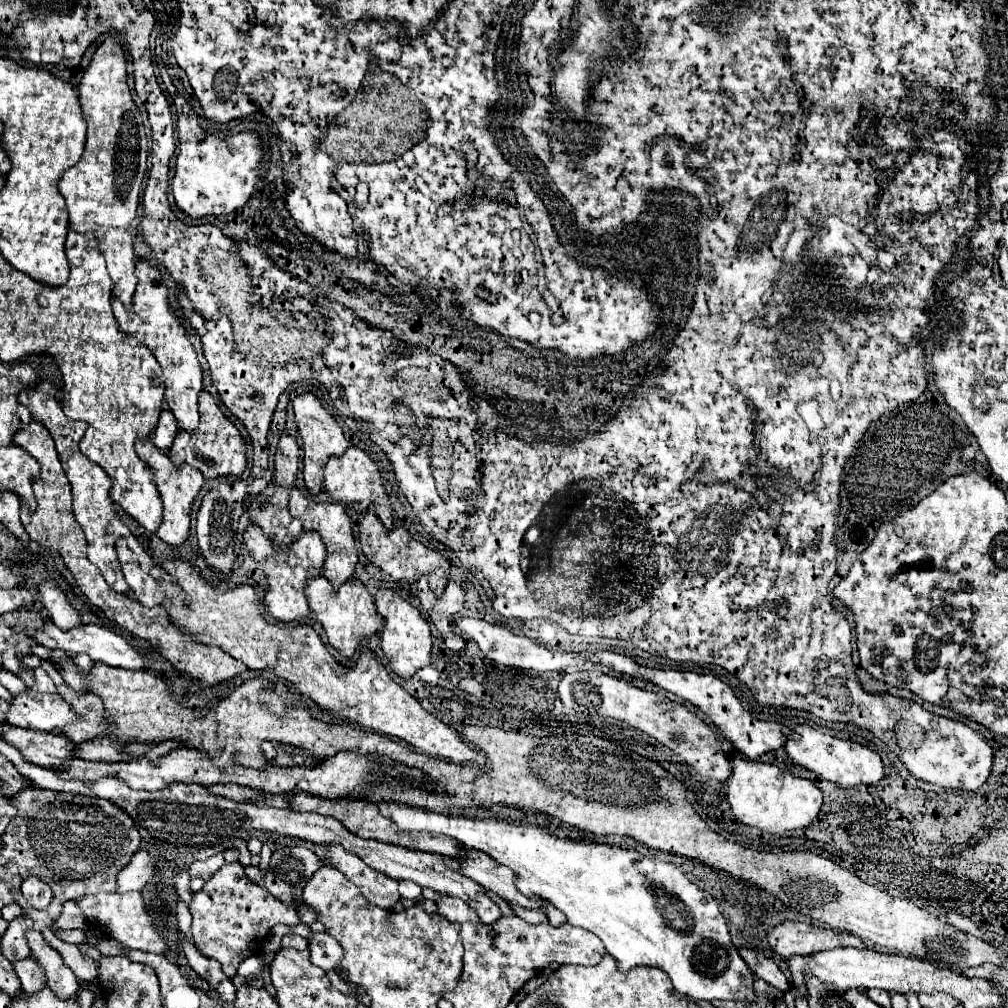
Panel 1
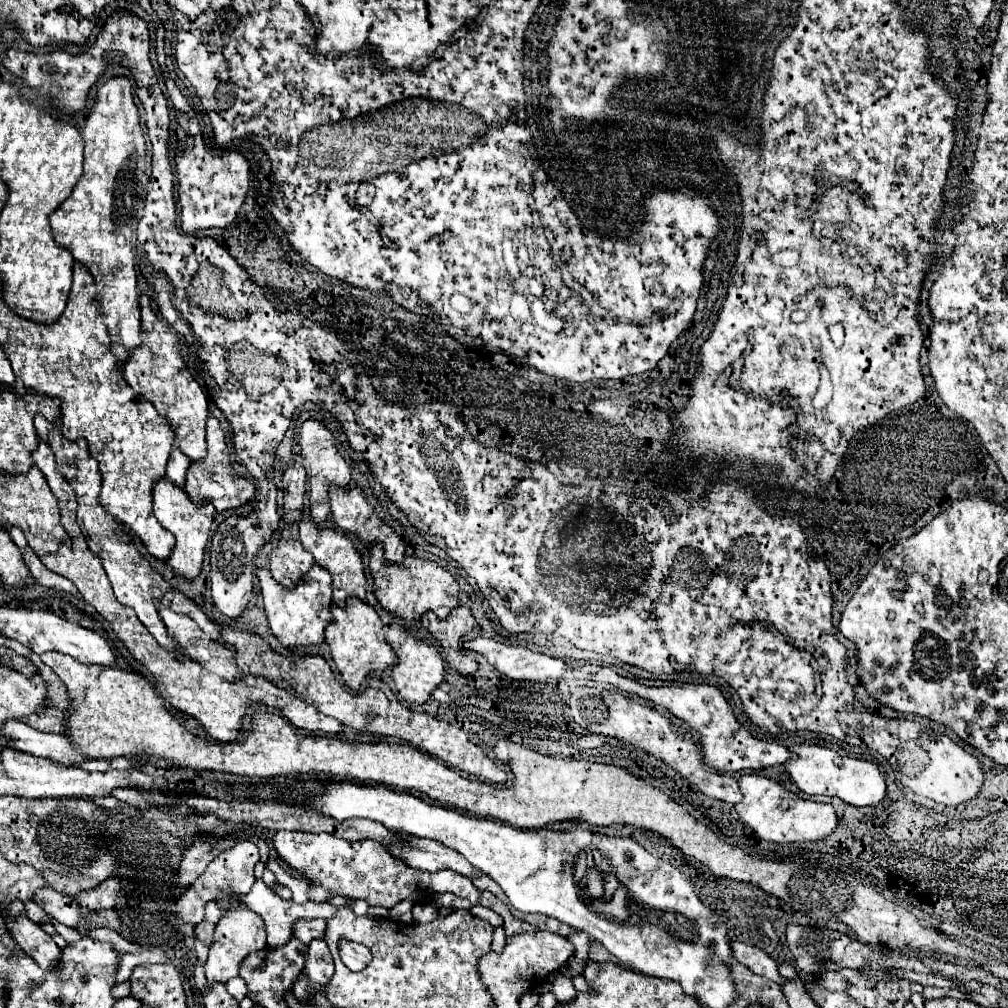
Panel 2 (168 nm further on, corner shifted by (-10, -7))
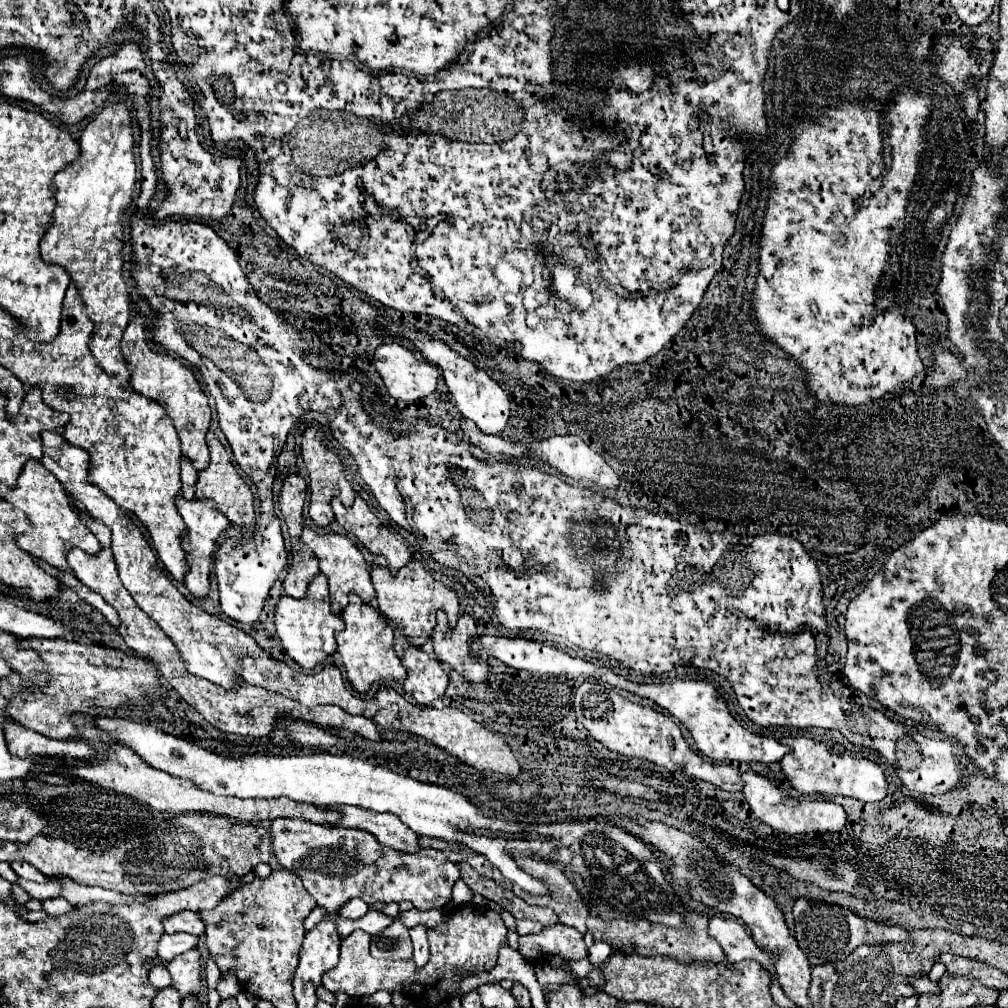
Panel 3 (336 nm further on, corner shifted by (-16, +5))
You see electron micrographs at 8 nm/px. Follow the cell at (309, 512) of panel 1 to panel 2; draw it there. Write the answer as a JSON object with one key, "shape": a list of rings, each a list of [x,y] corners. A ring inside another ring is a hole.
{"shape":[[[302,520],[300,522],[300,542],[314,556],[316,564],[320,564],[322,568],[326,568],[330,572],[330,576],[332,576],[332,602],[336,606],[342,606],[348,596],[356,596],[360,600],[366,598],[366,574],[364,574],[362,558],[348,536],[336,534],[330,528],[320,528],[310,520],[308,522]]]}

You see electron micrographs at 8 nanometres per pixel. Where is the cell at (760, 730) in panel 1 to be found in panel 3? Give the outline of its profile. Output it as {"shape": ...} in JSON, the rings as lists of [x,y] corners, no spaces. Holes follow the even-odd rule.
{"shape":[[[610,670],[604,676],[600,676],[600,680],[608,682],[614,688],[624,688],[624,690],[630,690],[630,692],[642,696],[642,698],[650,698],[658,706],[666,708],[674,718],[678,718],[682,724],[686,724],[686,728],[692,732],[692,738],[696,740],[698,750],[710,760],[716,760],[716,762],[736,760],[736,762],[766,762],[766,764],[770,764],[770,762],[780,762],[782,756],[792,752],[790,746],[784,746],[776,738],[756,736],[756,734],[748,732],[740,722],[736,722],[732,718],[724,698],[708,682],[676,680],[670,684],[636,684],[636,682],[630,682],[624,676],[618,676]]]}

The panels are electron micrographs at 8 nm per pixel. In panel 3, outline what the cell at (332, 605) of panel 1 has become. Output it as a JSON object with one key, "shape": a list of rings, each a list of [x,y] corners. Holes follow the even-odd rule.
{"shape":[[[352,594],[348,606],[342,610],[342,620],[346,622],[346,628],[342,632],[336,632],[336,644],[346,668],[346,676],[356,692],[368,692],[370,684],[384,678],[394,678],[398,682],[406,678],[406,668],[402,666],[402,660],[392,648],[394,630],[378,608],[364,604],[360,596]]]}

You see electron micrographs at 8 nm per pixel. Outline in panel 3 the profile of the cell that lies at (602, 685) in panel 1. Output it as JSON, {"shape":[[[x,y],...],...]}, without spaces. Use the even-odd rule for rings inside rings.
{"shape":[[[582,682],[576,688],[574,710],[576,710],[576,718],[592,734],[592,738],[602,742],[610,750],[616,750],[624,756],[654,762],[654,764],[664,766],[672,772],[680,770],[688,776],[694,776],[698,780],[706,780],[706,782],[710,782],[710,784],[714,784],[722,790],[728,790],[728,792],[738,792],[743,788],[740,772],[734,766],[714,764],[706,756],[694,752],[688,746],[680,726],[670,716],[666,716],[662,712],[656,712],[648,706],[630,702],[628,698],[614,692],[610,686],[606,686],[602,682]]]}

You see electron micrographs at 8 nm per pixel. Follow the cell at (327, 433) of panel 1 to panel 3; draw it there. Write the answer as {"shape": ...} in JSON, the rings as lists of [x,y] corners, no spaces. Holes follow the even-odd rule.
{"shape":[[[308,426],[302,434],[301,440],[301,456],[306,462],[306,470],[308,470],[308,478],[310,478],[310,518],[314,524],[318,526],[328,526],[330,520],[334,518],[334,512],[332,512],[332,506],[330,506],[330,500],[334,496],[338,496],[346,506],[350,506],[356,498],[356,492],[354,488],[350,486],[350,482],[346,480],[346,468],[340,460],[338,454],[334,454],[332,450],[328,450],[322,440],[318,438],[316,434],[316,428],[314,426]]]}

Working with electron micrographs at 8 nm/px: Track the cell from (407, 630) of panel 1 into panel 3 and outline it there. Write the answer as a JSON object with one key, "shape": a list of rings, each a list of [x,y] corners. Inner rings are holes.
{"shape":[[[398,634],[394,638],[394,650],[406,666],[406,680],[404,692],[410,694],[418,704],[428,706],[436,698],[440,698],[448,686],[448,674],[444,672],[442,664],[426,654],[422,648],[408,644],[408,638]]]}

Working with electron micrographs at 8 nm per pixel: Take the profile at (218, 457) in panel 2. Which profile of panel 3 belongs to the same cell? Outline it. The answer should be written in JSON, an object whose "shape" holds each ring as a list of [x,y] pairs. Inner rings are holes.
{"shape":[[[214,430],[208,432],[206,440],[210,444],[210,464],[208,464],[208,468],[204,468],[204,472],[198,472],[196,496],[198,498],[212,498],[216,502],[216,506],[220,508],[220,512],[224,512],[230,522],[252,528],[254,526],[254,494],[252,494],[250,486],[236,472],[236,464],[230,460],[226,448],[220,444]]]}

